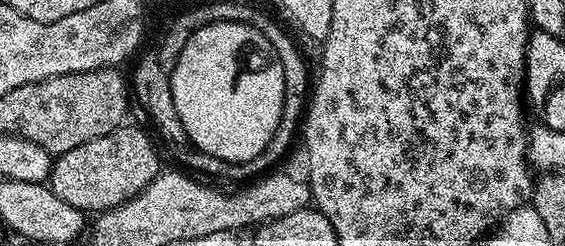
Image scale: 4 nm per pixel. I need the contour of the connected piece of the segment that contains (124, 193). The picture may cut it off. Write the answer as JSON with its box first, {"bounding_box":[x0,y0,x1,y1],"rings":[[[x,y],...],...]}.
{"bounding_box":[47,124,162,212],"rings":[[[122,124],[106,136],[98,136],[98,140],[86,140],[86,144],[70,148],[70,152],[55,155],[47,180],[54,196],[85,212],[103,212],[141,194],[161,173],[162,165],[147,132],[128,125]]]}

